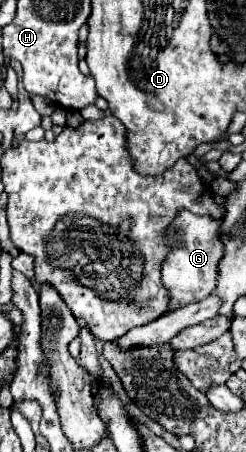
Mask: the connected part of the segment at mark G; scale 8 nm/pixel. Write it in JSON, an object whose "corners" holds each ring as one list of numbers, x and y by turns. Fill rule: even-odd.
{"corners":[[179,210,175,220,161,232,161,238,165,238,165,246,169,248,169,254,161,266,161,274,163,284,169,290,171,310,201,302,215,292,219,278,219,262,225,256,225,244,221,242,221,222,221,218,197,216,189,210]]}

